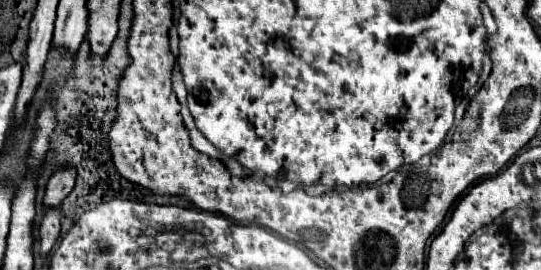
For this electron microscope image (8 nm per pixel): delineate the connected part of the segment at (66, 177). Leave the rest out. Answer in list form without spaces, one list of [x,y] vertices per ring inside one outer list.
[[[61,168],[59,172],[55,172],[47,184],[43,204],[45,206],[59,206],[65,200],[65,196],[73,190],[75,178],[77,178],[77,172],[73,168]]]

